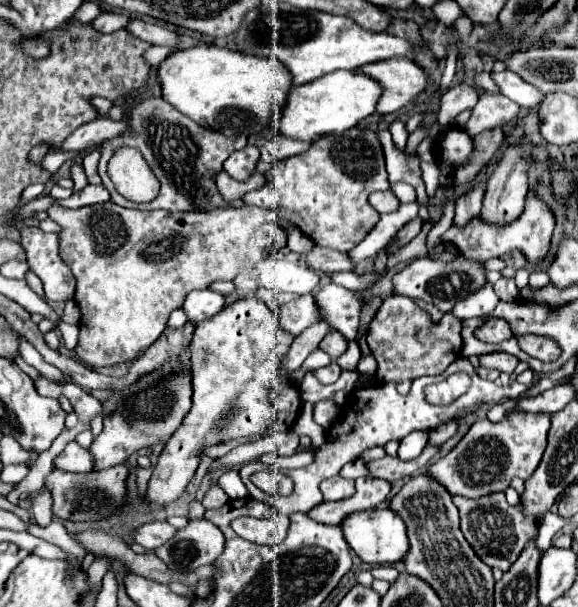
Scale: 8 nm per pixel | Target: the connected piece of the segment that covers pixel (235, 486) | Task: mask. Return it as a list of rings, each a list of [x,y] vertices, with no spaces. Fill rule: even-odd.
[[[228,470],[224,472],[220,478],[218,478],[218,486],[228,494],[230,500],[236,500],[236,498],[246,498],[248,492],[246,492],[246,486],[242,484],[240,480],[240,474],[238,470]]]

